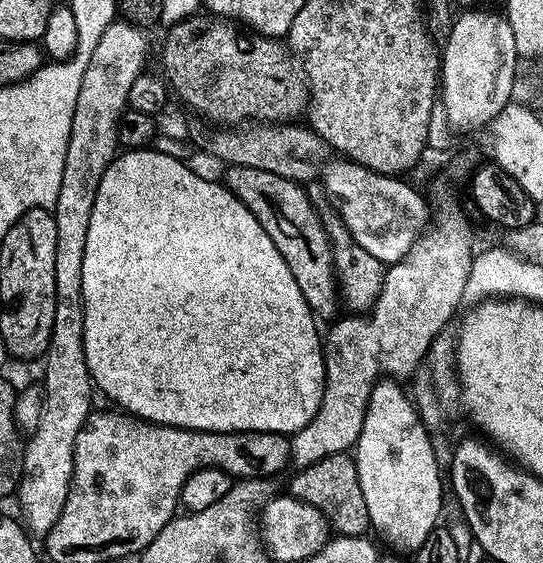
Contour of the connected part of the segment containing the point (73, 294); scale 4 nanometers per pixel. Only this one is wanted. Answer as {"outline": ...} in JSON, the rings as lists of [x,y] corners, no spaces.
{"outline":[[[125,19],[114,20],[108,31],[100,35],[100,43],[96,43],[96,51],[88,59],[80,95],[76,95],[64,175],[60,175],[60,195],[56,195],[52,210],[56,219],[56,323],[52,325],[52,339],[44,358],[45,397],[39,425],[24,445],[22,480],[16,490],[26,516],[25,528],[31,534],[53,534],[57,530],[60,515],[72,497],[80,427],[84,427],[92,412],[90,396],[96,393],[96,386],[84,359],[84,243],[88,243],[88,222],[92,220],[100,179],[104,179],[104,171],[108,171],[120,149],[118,127],[130,103],[128,91],[132,91],[132,83],[147,68],[146,33],[143,26]]]}

